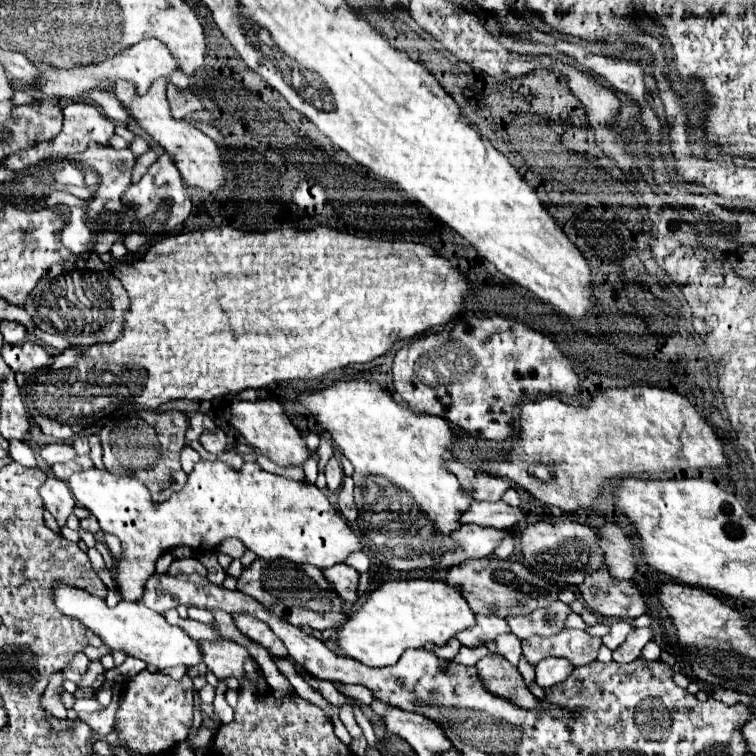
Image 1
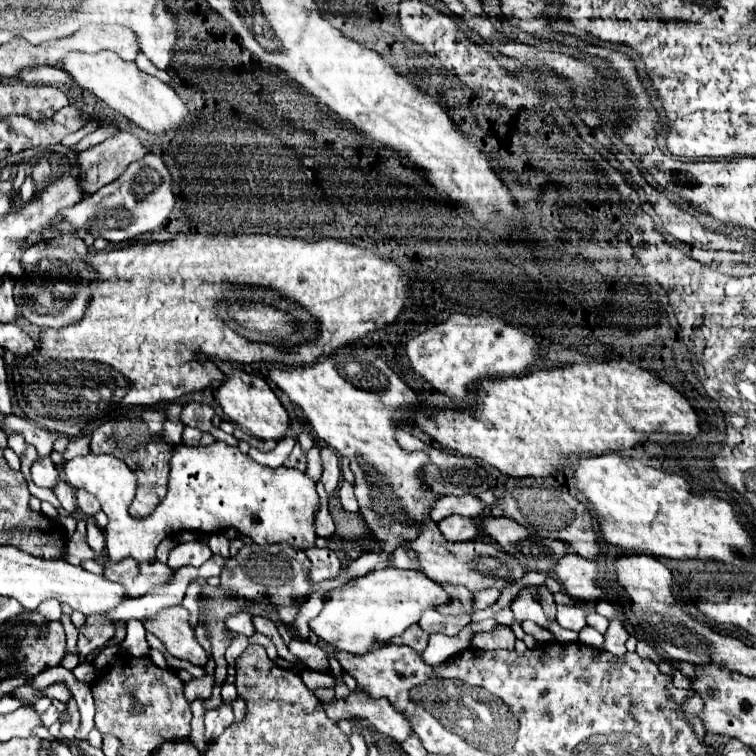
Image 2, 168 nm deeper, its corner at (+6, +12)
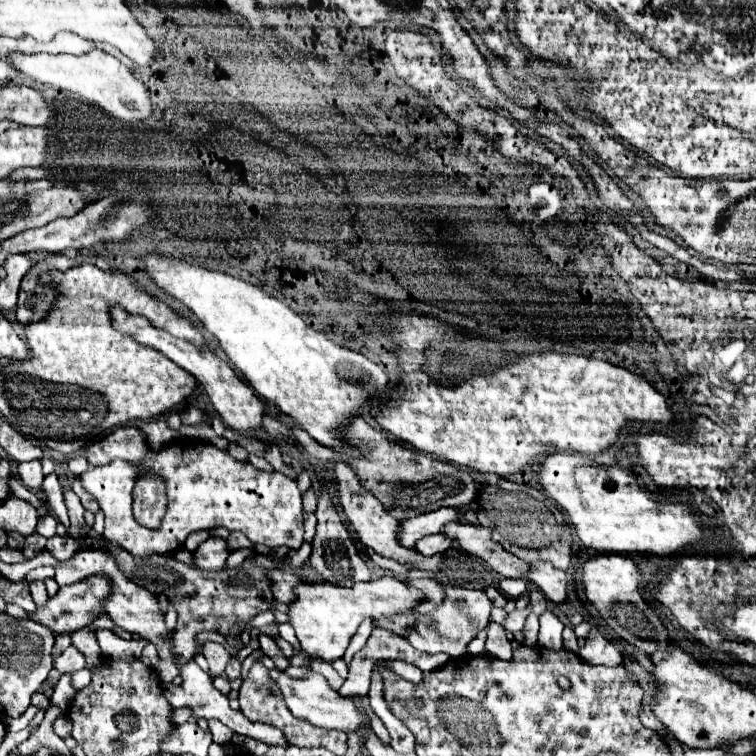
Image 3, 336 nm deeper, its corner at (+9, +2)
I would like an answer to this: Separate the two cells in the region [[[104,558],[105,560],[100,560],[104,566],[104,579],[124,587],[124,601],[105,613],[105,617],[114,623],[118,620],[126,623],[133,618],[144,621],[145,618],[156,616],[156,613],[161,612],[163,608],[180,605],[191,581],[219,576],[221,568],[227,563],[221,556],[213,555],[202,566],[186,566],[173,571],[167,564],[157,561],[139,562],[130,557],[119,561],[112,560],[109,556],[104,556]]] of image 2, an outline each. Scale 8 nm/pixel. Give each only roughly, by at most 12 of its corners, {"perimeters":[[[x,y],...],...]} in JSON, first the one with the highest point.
{"perimeters":[[[213,555],[202,566],[174,570],[167,586],[124,599],[105,617],[144,621],[180,605],[191,581],[219,576],[226,563]],[[104,556],[104,579],[124,587],[125,599],[168,585],[161,562]]]}

